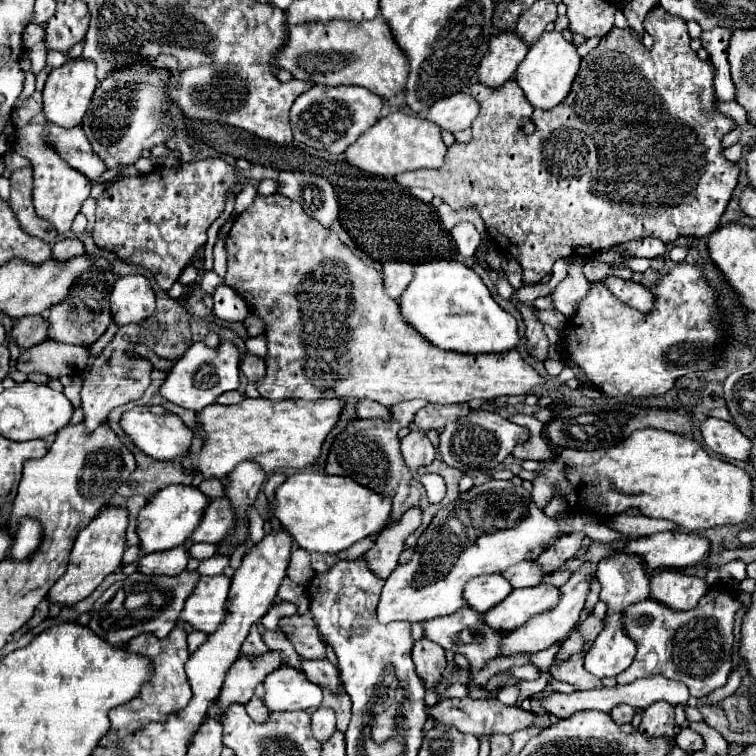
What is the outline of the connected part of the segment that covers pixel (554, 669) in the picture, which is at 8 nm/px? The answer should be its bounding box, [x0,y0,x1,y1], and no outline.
[546,651,602,691]

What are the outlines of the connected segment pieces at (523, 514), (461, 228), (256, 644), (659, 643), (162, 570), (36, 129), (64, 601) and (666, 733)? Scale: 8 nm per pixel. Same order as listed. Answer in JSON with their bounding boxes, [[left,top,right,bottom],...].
[[376,481,618,623],[450,223,482,257],[242,625,268,655],[618,587,740,697],[140,545,190,575],[14,123,92,233],[46,507,128,607],[640,701,674,743]]

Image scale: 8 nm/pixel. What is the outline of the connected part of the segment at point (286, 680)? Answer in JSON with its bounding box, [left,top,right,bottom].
[264,667,322,711]

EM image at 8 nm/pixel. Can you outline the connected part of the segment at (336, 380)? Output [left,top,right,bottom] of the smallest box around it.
[226,193,544,407]

